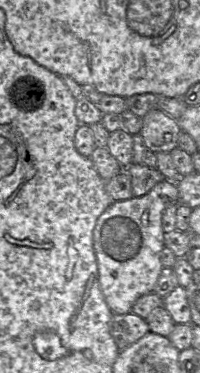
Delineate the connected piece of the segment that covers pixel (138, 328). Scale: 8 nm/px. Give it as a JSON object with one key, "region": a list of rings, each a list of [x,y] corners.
{"region":[[[131,312],[114,314],[111,321],[111,335],[118,349],[124,350],[149,332],[145,319]]]}

